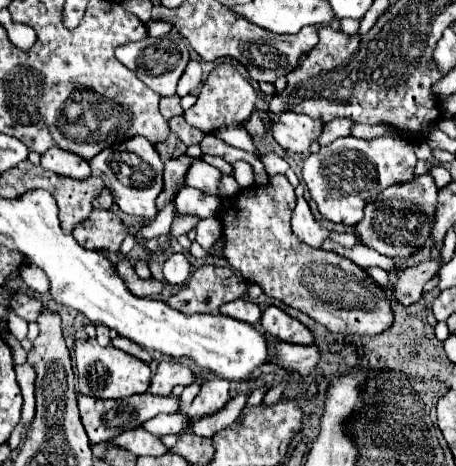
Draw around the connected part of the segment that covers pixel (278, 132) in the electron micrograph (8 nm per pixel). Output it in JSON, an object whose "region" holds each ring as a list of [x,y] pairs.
{"region":[[[286,111],[270,117],[270,129],[278,145],[292,153],[306,153],[312,141],[318,141],[324,123],[308,115]]]}

